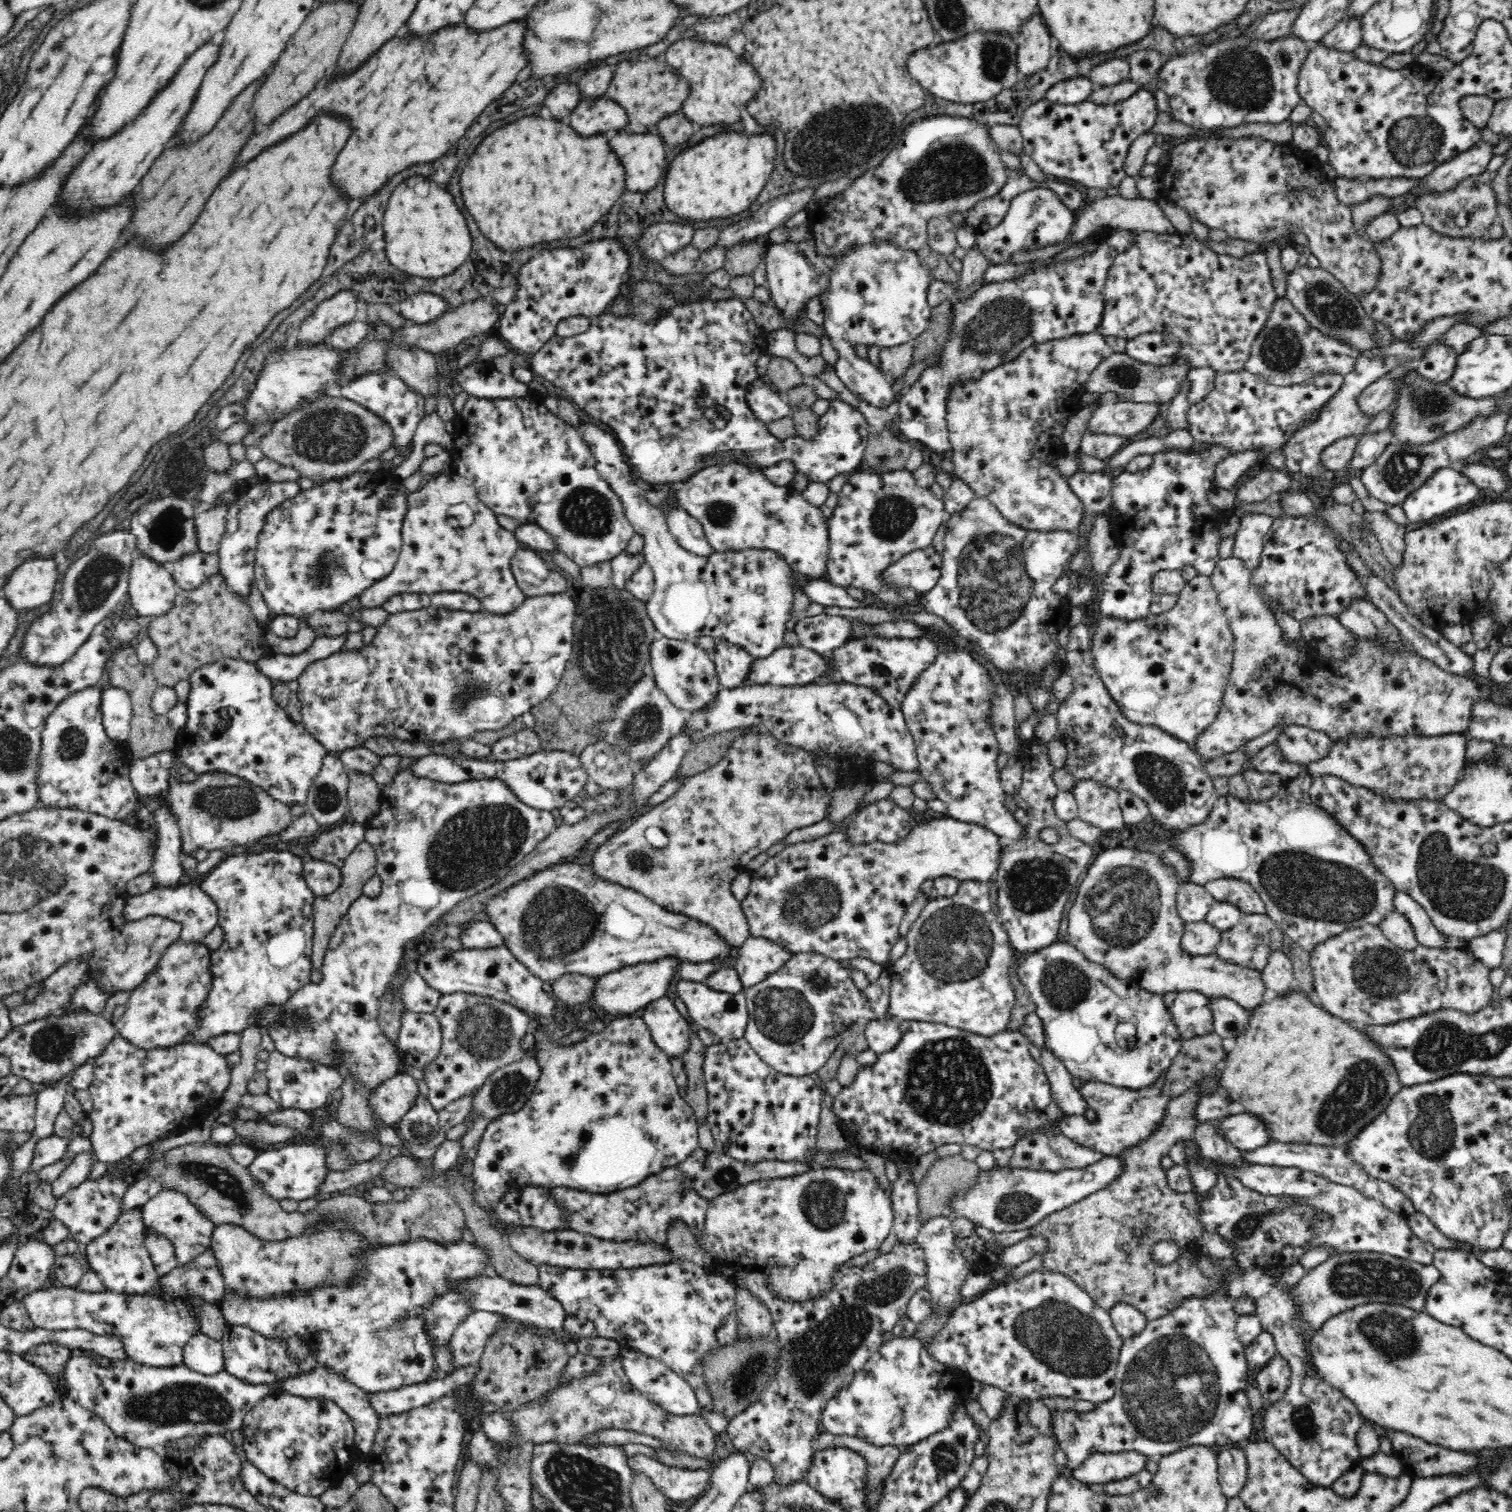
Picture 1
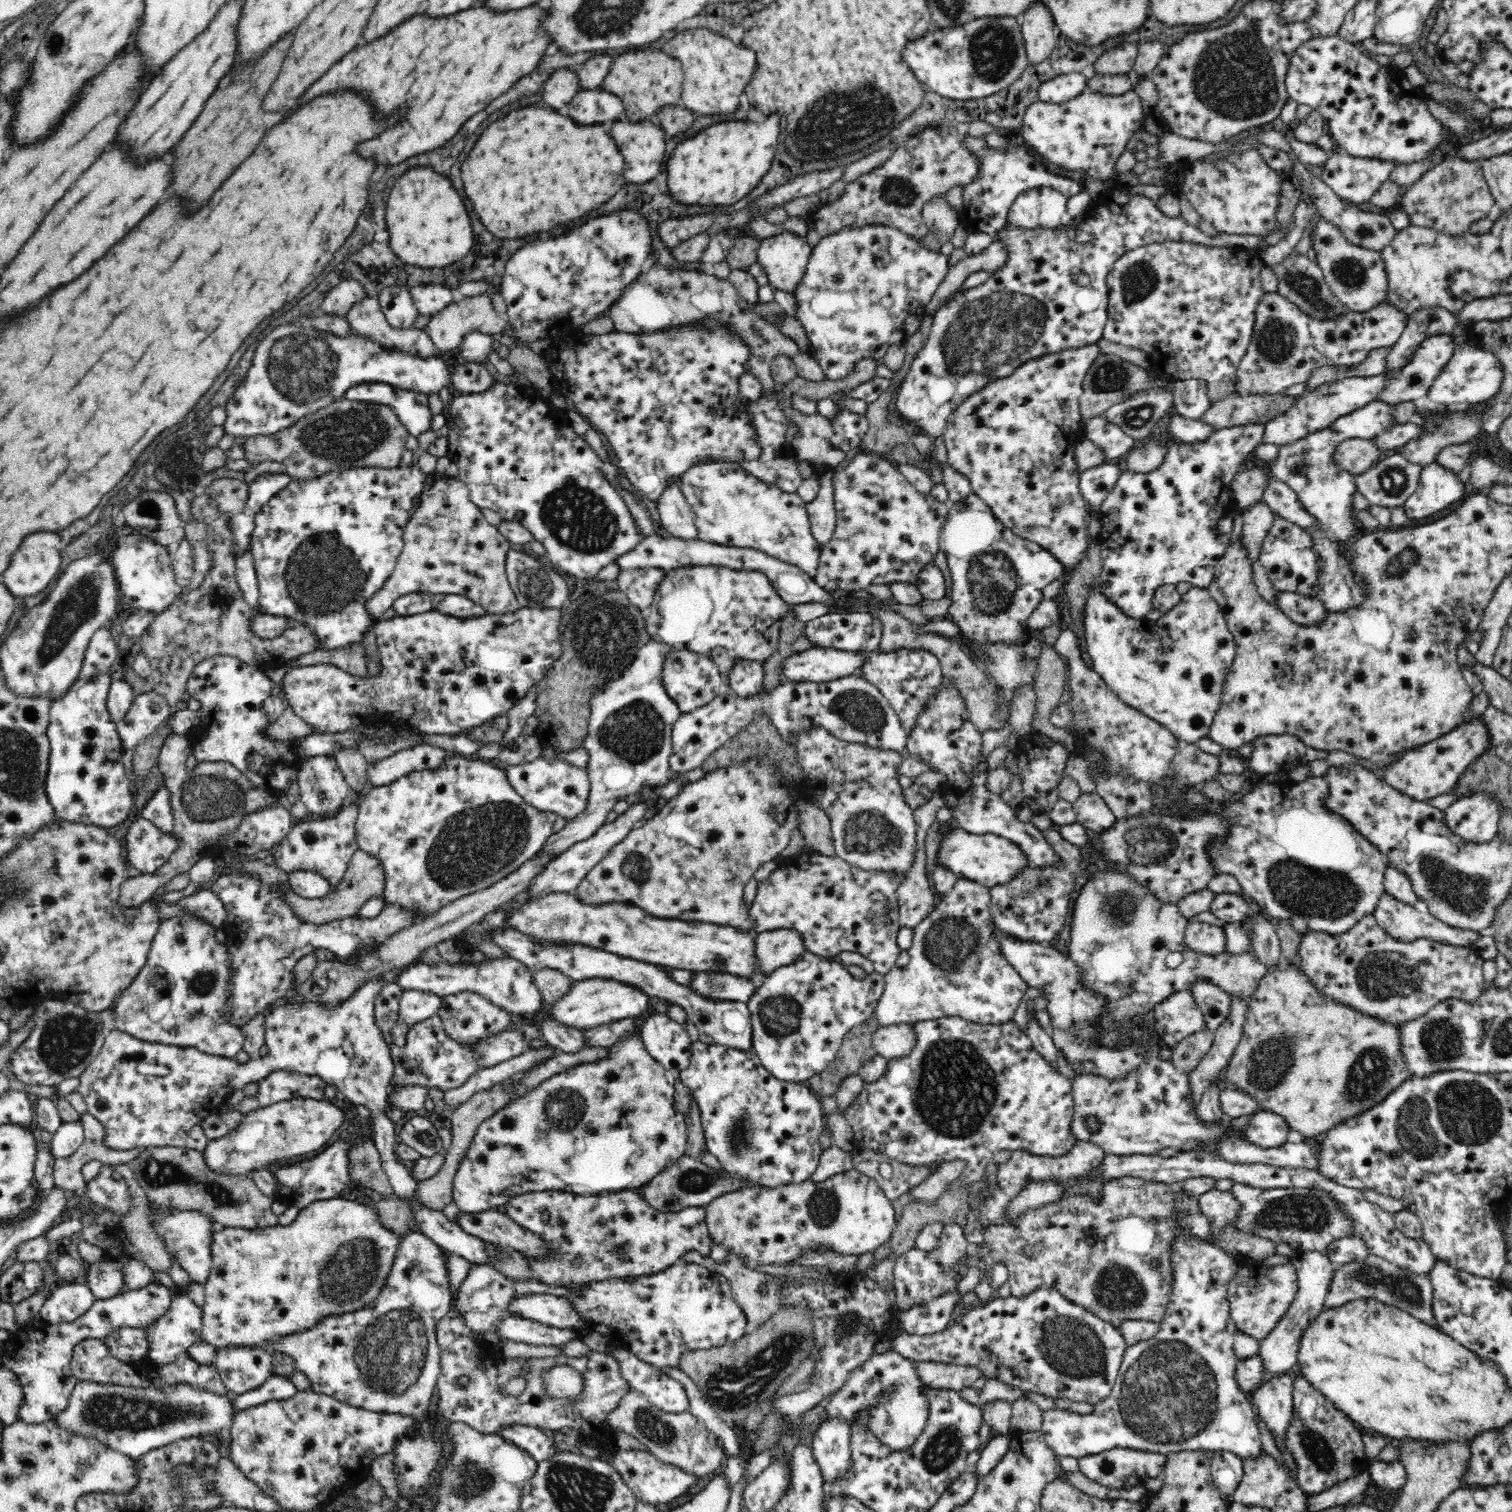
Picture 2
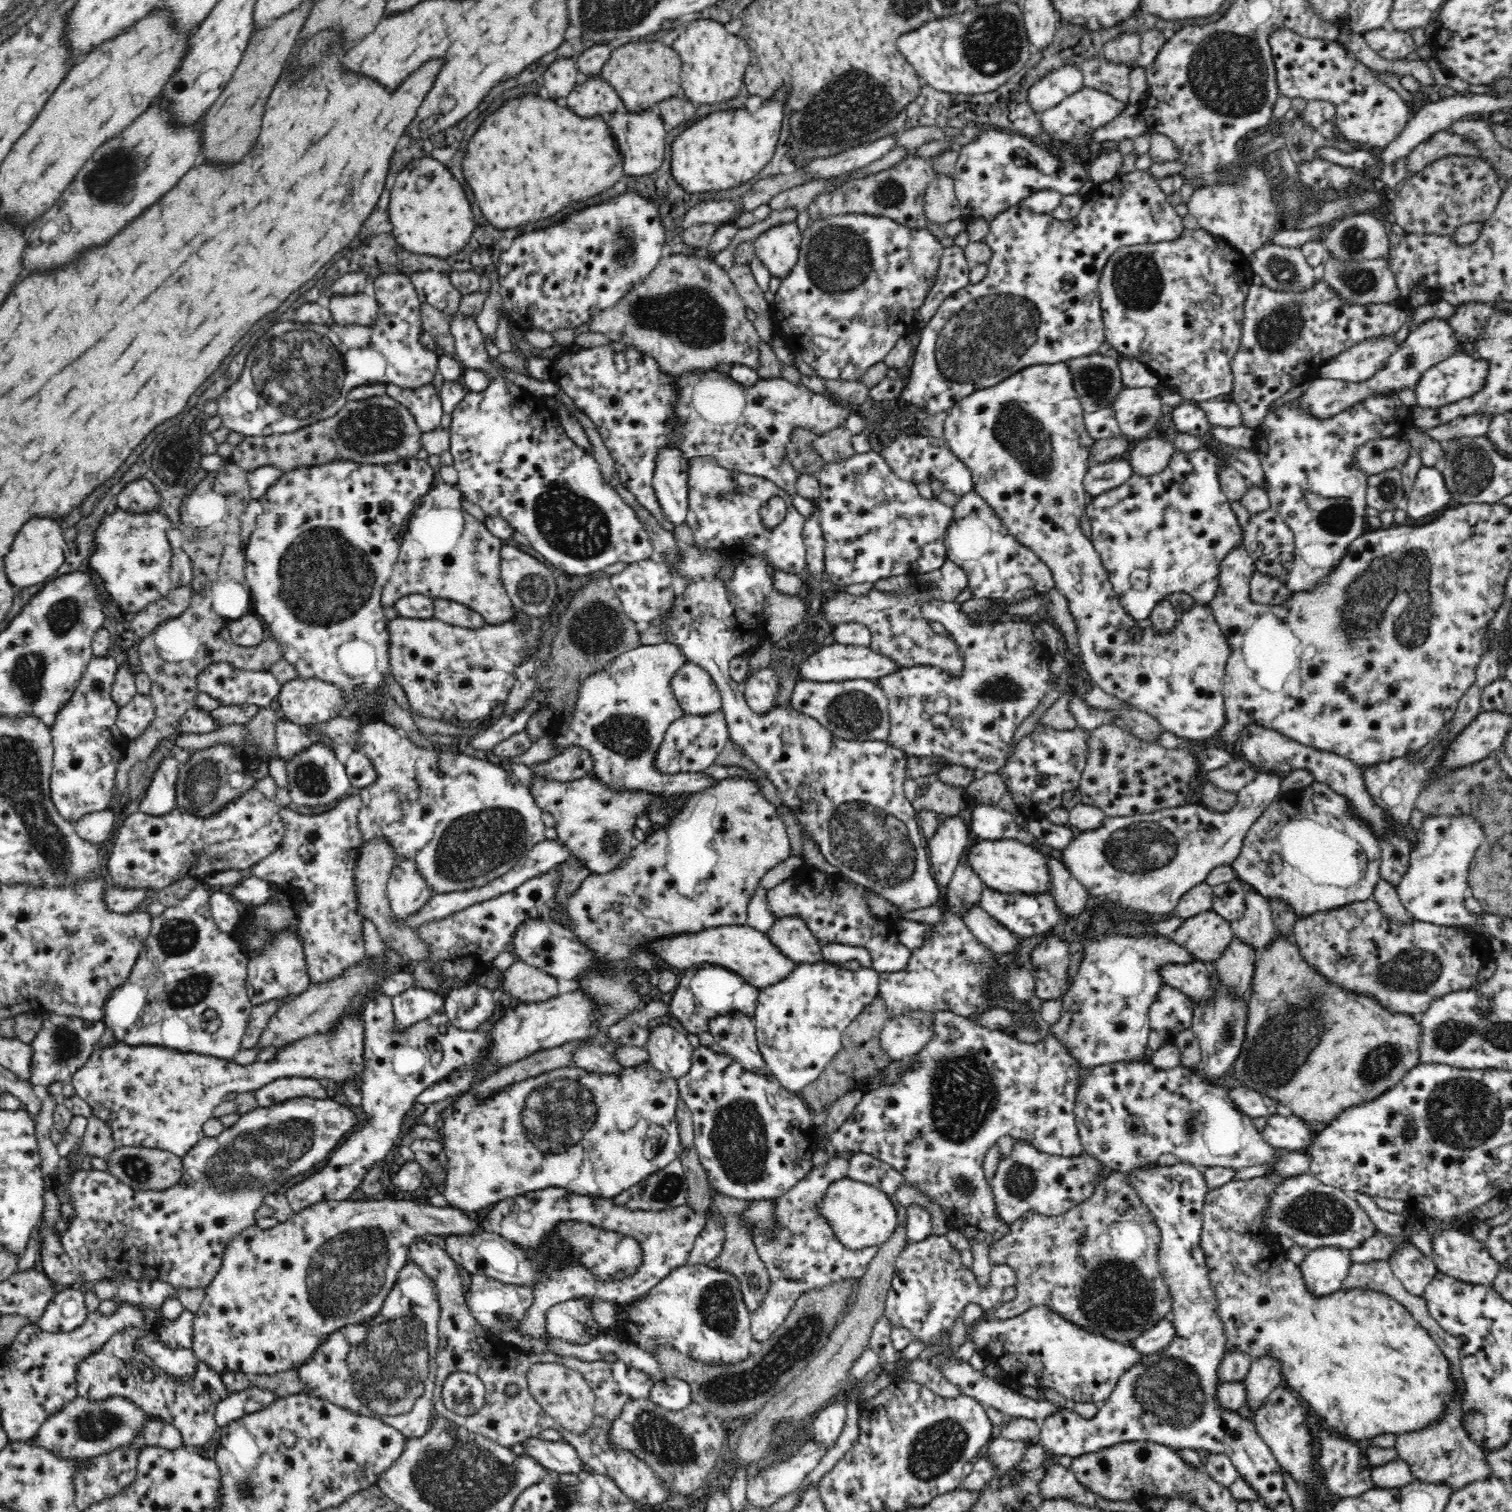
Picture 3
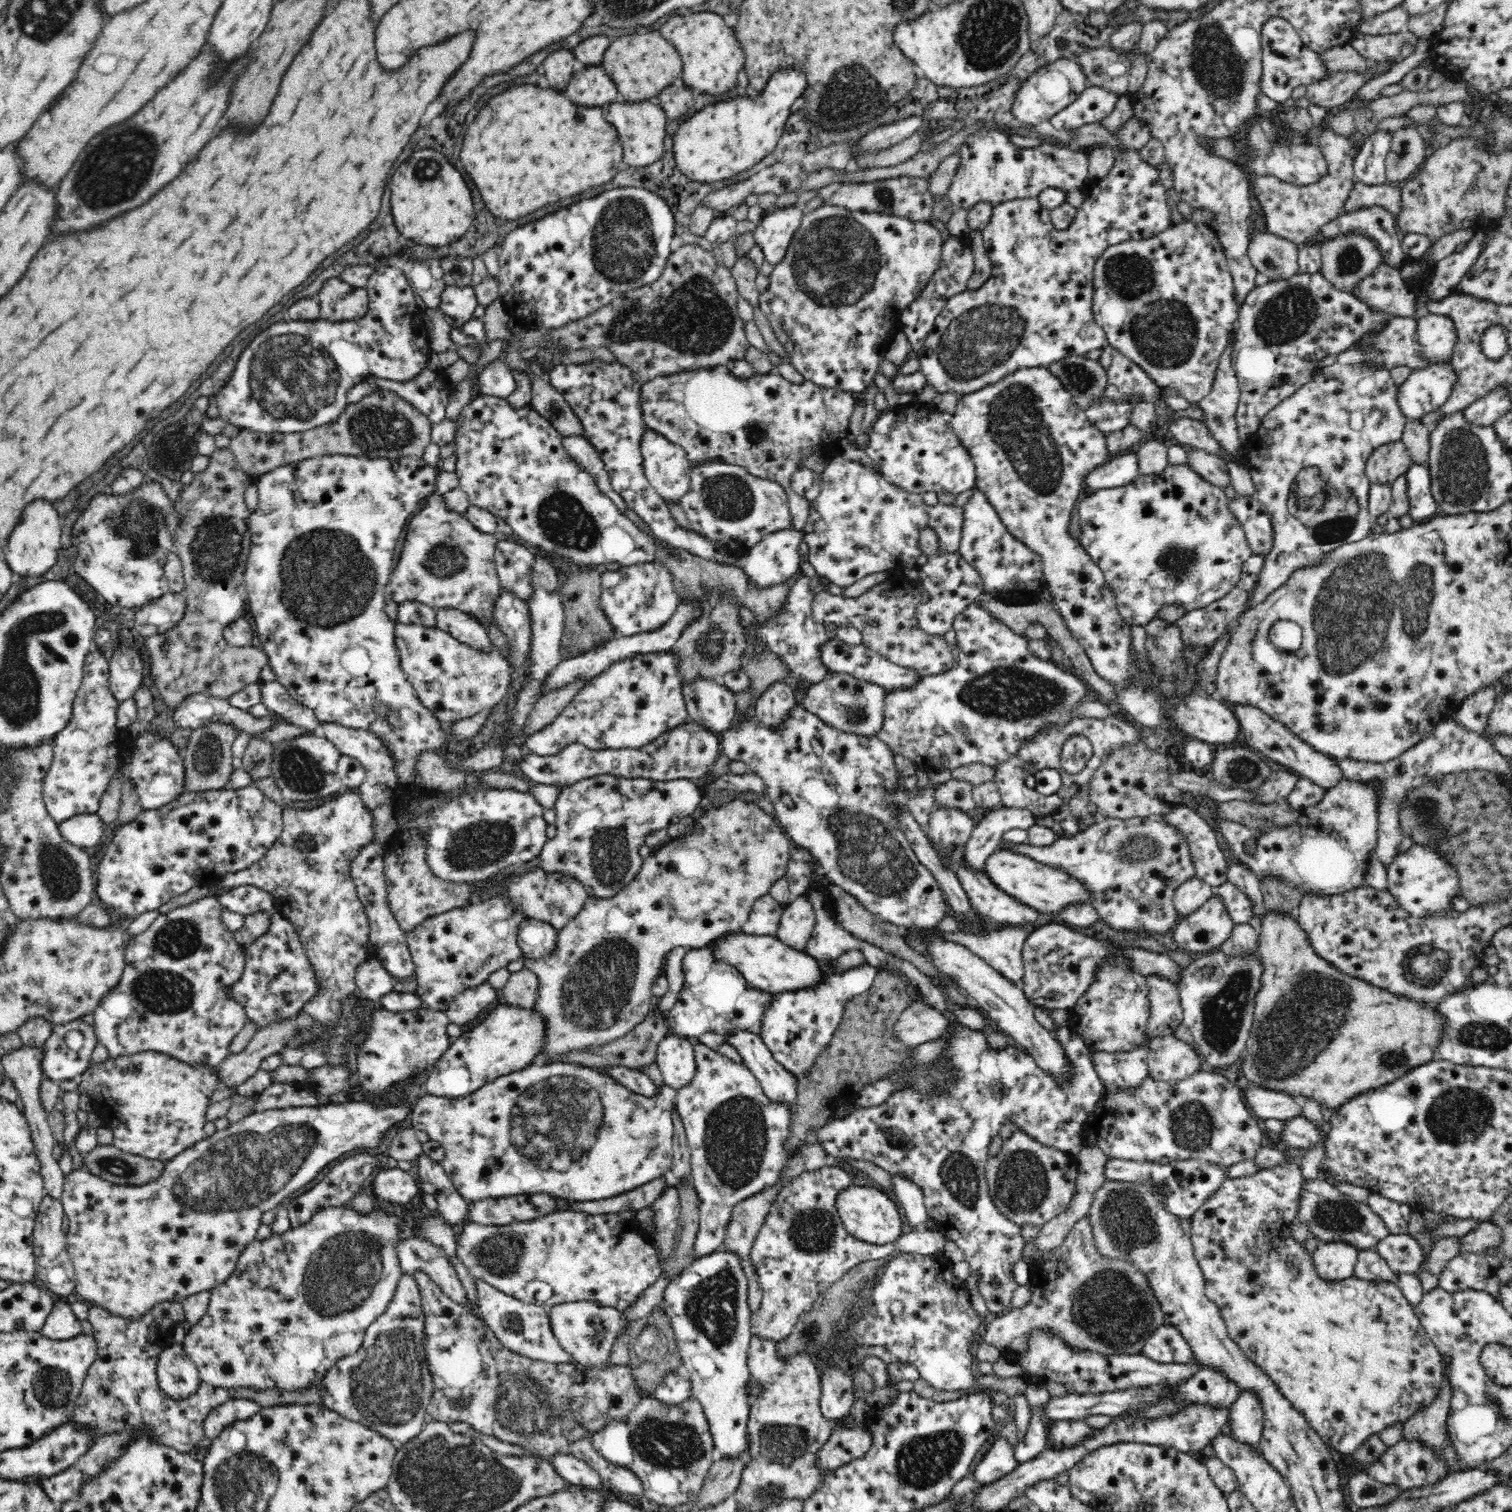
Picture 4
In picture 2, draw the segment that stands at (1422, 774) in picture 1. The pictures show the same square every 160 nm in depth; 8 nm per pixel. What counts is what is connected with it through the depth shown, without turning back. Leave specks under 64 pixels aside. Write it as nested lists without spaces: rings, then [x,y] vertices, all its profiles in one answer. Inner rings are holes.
[[[1476,717],[1458,725],[1439,739],[1432,740],[1421,747],[1406,750],[1401,759],[1386,768],[1385,781],[1403,795],[1413,799],[1422,801],[1434,798],[1452,788],[1456,780],[1464,774],[1466,767],[1488,750],[1489,728],[1480,717]]]

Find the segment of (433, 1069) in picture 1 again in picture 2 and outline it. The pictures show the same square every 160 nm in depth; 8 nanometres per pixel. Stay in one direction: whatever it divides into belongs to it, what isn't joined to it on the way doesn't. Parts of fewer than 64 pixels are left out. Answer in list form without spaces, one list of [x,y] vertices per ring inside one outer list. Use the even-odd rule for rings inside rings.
[[[462,990],[448,996],[441,997],[441,1007],[438,1015],[450,1039],[457,1042],[478,1042],[506,1031],[506,1026],[512,1022],[508,1011],[496,1006],[491,1000],[477,992]]]

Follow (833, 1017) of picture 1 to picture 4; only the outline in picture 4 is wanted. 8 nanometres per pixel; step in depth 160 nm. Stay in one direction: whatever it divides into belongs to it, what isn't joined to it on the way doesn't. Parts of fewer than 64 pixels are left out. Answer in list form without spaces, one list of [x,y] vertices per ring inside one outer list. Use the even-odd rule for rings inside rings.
[[[866,962],[846,969],[840,974],[830,975],[815,989],[773,995],[773,1001],[766,1009],[762,1020],[761,1038],[774,1055],[774,1059],[796,1077],[804,1077],[808,1074],[819,1053],[832,1041],[844,1012],[843,1005],[852,996],[866,992],[872,986],[879,971],[880,967]]]

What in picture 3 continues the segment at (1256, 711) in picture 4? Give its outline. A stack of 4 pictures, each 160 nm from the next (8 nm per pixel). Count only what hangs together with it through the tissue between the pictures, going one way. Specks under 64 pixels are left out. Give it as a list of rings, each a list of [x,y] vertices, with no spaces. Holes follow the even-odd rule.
[[[1248,724],[1242,733],[1240,734],[1240,742],[1241,742],[1241,750],[1243,757],[1246,760],[1249,760],[1254,766],[1258,766],[1258,768],[1264,768],[1264,770],[1269,770],[1270,773],[1276,772],[1294,772],[1295,770],[1306,770],[1308,771],[1312,777],[1313,781],[1318,783],[1324,783],[1328,785],[1334,792],[1340,793],[1344,795],[1349,800],[1349,804],[1353,806],[1353,810],[1355,810],[1355,814],[1357,816],[1361,816],[1363,820],[1365,820],[1371,828],[1374,829],[1374,833],[1376,836],[1382,835],[1388,826],[1388,821],[1386,821],[1386,815],[1382,813],[1382,809],[1374,804],[1374,799],[1372,799],[1372,795],[1366,791],[1366,787],[1364,787],[1364,781],[1362,780],[1362,766],[1357,765],[1352,760],[1344,758],[1343,756],[1338,756],[1334,753],[1329,753],[1326,751],[1317,751],[1315,748],[1310,746],[1306,746],[1304,744],[1297,743],[1295,740],[1286,738],[1286,736],[1282,735],[1278,730],[1272,730],[1271,728],[1266,728],[1261,724]]]

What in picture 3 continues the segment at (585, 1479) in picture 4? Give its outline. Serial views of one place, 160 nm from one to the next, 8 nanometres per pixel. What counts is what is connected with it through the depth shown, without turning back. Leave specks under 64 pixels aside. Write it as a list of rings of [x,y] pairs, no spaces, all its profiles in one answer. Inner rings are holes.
[[[530,1437],[525,1441],[525,1452],[544,1468],[560,1474],[577,1475],[586,1469],[577,1450],[564,1440],[548,1442]]]

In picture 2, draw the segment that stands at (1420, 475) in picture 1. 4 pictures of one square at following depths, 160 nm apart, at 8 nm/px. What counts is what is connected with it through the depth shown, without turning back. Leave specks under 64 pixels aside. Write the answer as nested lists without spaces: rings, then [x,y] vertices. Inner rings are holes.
[[[1394,451],[1366,472],[1355,475],[1357,491],[1371,505],[1391,509],[1403,506],[1419,487],[1422,468],[1408,462],[1399,451]]]

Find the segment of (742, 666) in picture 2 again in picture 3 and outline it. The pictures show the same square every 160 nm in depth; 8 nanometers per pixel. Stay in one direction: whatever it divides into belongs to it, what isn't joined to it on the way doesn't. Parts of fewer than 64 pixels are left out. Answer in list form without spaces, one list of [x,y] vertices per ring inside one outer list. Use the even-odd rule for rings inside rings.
[[[770,666],[758,670],[745,680],[744,697],[748,707],[759,715],[778,707],[781,682]]]

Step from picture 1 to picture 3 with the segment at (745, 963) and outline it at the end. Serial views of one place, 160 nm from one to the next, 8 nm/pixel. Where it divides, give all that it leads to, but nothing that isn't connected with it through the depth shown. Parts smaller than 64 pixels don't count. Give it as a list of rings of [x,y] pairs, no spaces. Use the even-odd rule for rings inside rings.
[[[798,914],[777,918],[767,935],[790,960],[798,964],[814,964],[824,959],[818,939]]]

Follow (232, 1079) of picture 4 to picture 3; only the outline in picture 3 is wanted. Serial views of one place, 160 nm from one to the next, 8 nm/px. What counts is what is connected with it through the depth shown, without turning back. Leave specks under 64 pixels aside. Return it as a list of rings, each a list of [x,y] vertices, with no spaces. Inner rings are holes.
[[[364,960],[364,963],[349,968],[341,977],[333,981],[326,981],[321,985],[318,985],[318,983],[311,983],[309,989],[305,993],[293,996],[288,1002],[282,1004],[282,1006],[274,1012],[274,1016],[268,1020],[268,1024],[266,1024],[266,1028],[262,1030],[261,1038],[258,1040],[257,1044],[252,1049],[239,1050],[231,1059],[232,1062],[239,1066],[250,1066],[250,1064],[258,1062],[260,1050],[274,1048],[279,1051],[282,1050],[282,1048],[286,1048],[286,1046],[290,1046],[290,1044],[294,1044],[296,1041],[310,1038],[310,1036],[316,1036],[316,1034],[327,1033],[336,1026],[340,1018],[342,1018],[342,1015],[347,1012],[350,998],[352,998],[358,990],[368,990],[369,987],[372,987],[372,984],[376,983],[376,978],[378,978],[380,974],[382,974],[382,972],[368,971],[368,965],[366,965],[366,960]]]

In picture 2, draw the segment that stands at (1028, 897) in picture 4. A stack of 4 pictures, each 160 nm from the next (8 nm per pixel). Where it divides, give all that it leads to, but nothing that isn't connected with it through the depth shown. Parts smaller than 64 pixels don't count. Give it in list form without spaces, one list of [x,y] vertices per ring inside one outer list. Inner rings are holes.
[[[954,824],[945,827],[941,833],[942,843],[937,852],[937,862],[947,866],[960,879],[972,880],[991,889],[1014,880],[1030,865],[1022,849],[1002,836],[976,836]]]

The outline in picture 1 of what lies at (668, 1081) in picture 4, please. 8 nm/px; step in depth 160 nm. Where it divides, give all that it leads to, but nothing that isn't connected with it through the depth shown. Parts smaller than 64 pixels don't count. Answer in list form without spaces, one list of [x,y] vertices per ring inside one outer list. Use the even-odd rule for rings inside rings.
[[[667,997],[651,1002],[639,1015],[648,1027],[654,1045],[670,1059],[680,1059],[688,1052],[688,1025]]]

